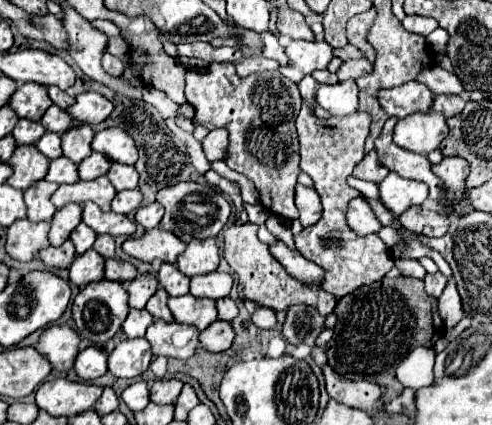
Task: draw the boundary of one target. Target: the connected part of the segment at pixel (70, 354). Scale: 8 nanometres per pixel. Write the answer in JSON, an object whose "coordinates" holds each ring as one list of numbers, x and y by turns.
{"coordinates":[[52,325,40,335,36,349,50,361,52,369,68,371,80,351,80,337,68,325]]}

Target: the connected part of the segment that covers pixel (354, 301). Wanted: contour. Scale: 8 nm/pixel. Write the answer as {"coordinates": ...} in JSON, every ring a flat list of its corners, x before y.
{"coordinates":[[384,277,380,283,362,285,354,293,342,297,336,305,336,335,326,345,328,365,342,377,368,379,382,385,382,401,390,403,404,385,396,379,398,363,418,345,432,347,444,335,444,323,438,317,438,301,424,291,424,281]]}

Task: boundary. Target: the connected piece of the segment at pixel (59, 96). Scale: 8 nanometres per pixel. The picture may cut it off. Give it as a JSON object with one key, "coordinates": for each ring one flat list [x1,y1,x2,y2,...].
{"coordinates":[[48,87,48,95,50,95,50,99,60,107,60,109,68,109,70,105,72,105,72,97,68,97,62,89,58,89,58,87]]}

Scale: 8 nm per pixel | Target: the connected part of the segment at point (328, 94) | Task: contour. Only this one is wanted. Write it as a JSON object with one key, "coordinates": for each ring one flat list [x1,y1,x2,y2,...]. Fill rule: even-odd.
{"coordinates":[[354,79,340,81,336,85,320,85,316,91,318,103,336,117,352,115,358,111,358,87]]}

